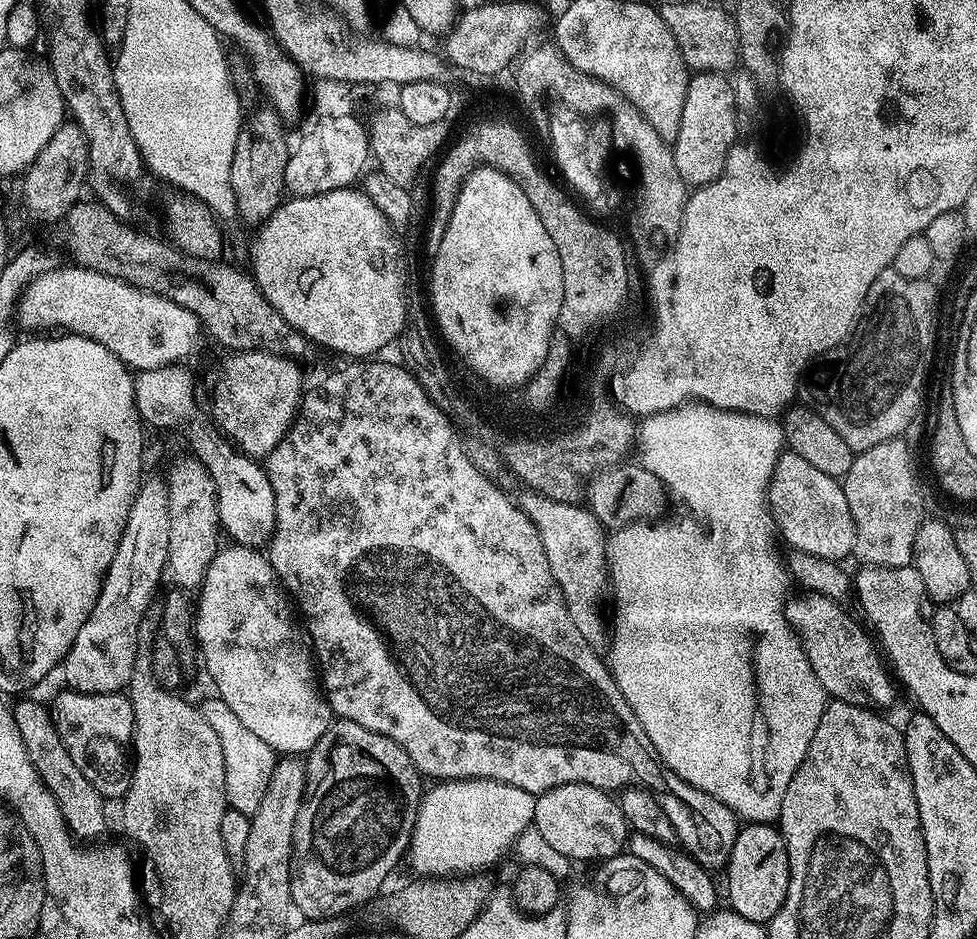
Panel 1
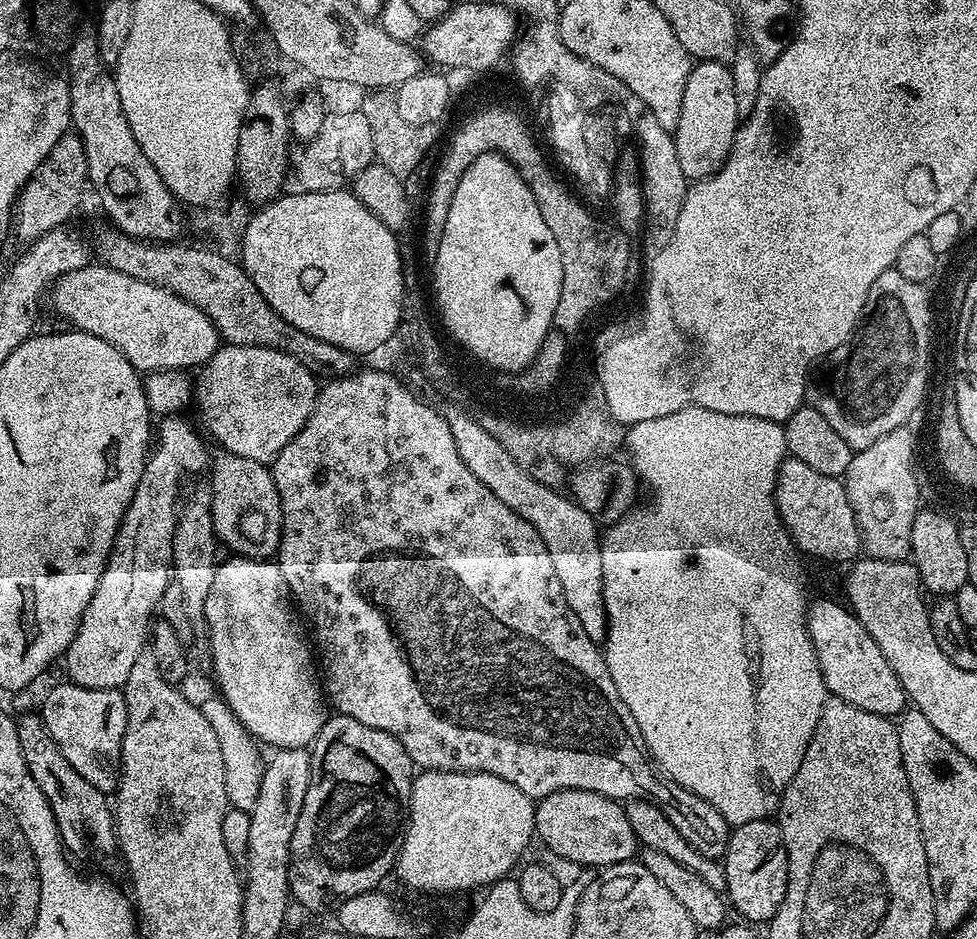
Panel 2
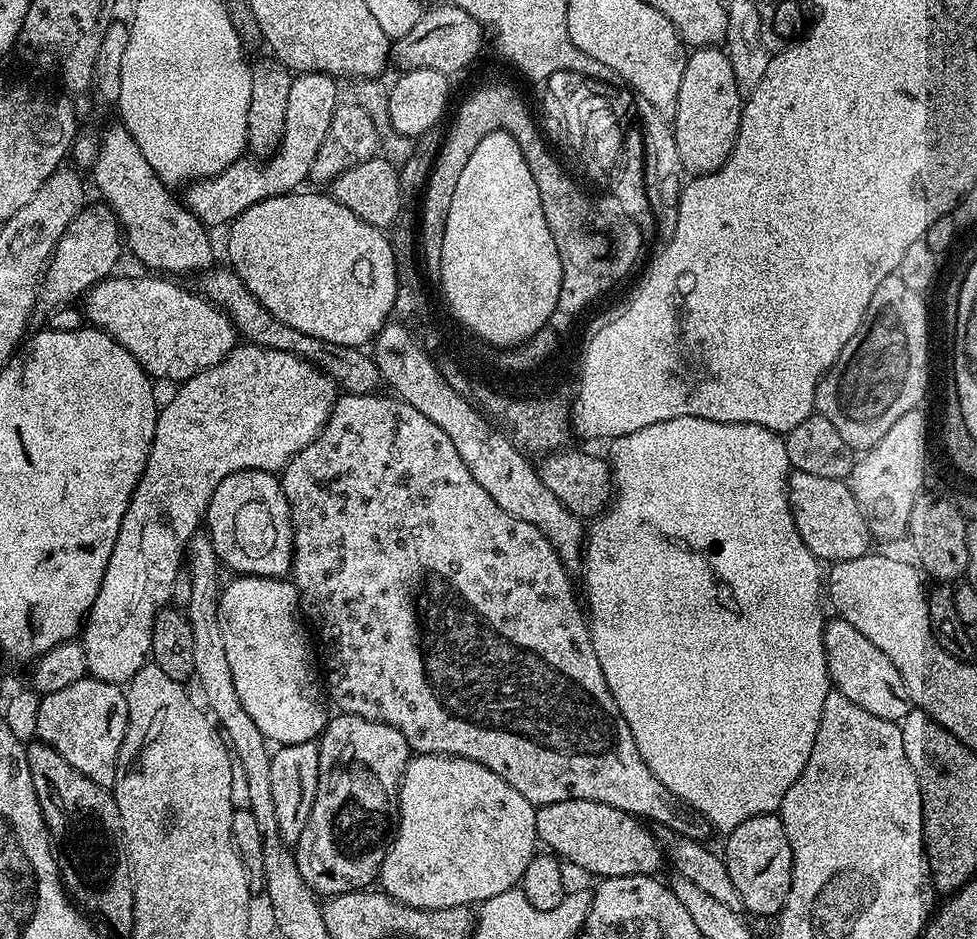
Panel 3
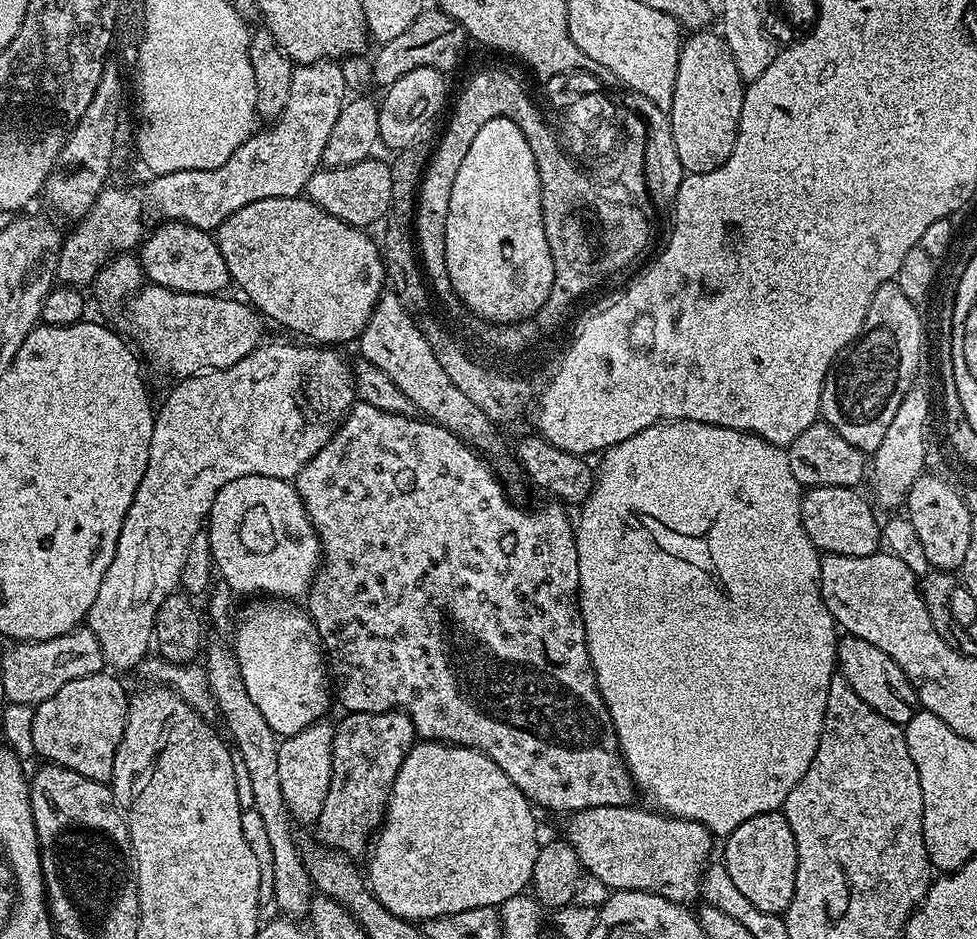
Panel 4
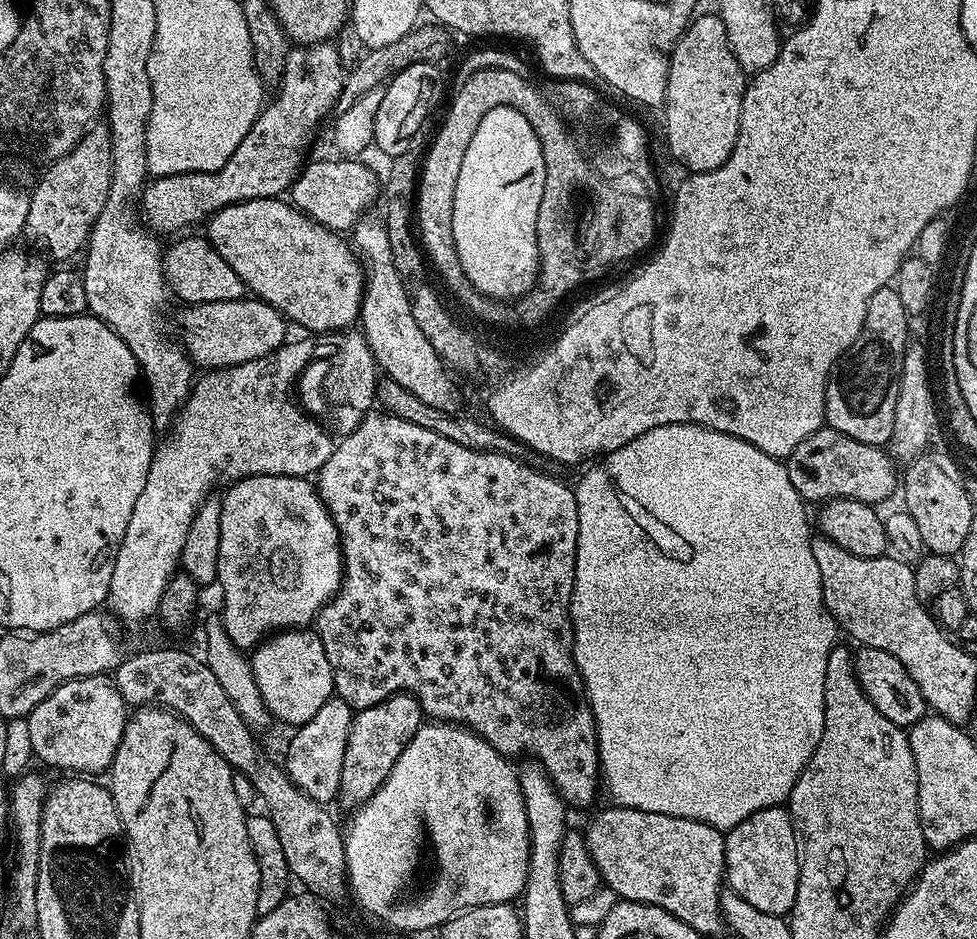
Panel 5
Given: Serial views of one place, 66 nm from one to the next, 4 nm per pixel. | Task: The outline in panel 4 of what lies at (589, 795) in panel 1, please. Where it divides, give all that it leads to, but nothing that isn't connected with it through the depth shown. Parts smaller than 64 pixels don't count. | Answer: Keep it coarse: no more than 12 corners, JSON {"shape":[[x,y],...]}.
{"shape":[[598,806],[567,817],[609,890],[691,905],[714,843],[693,820]]}

